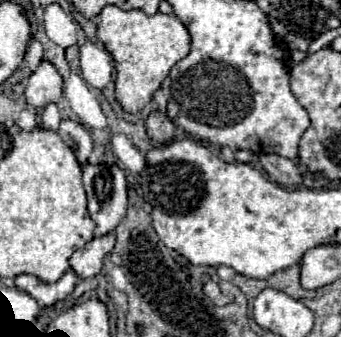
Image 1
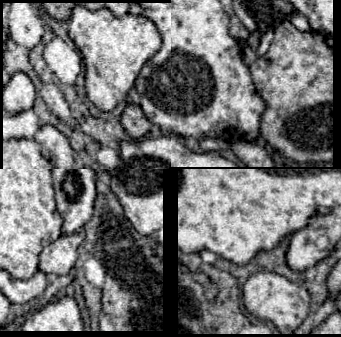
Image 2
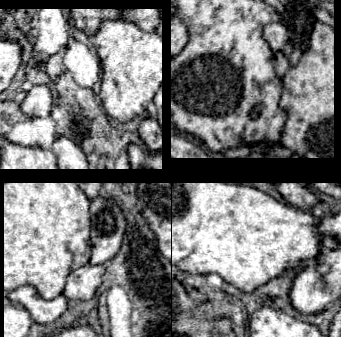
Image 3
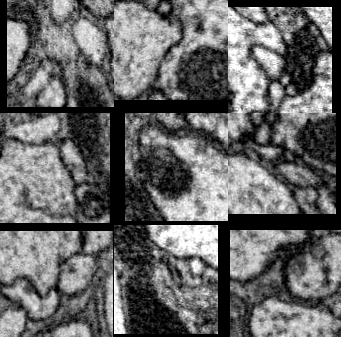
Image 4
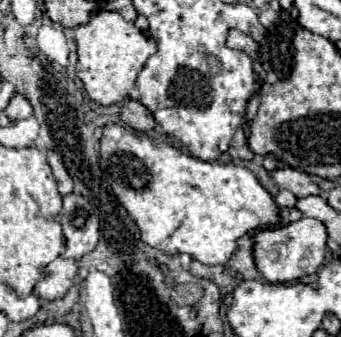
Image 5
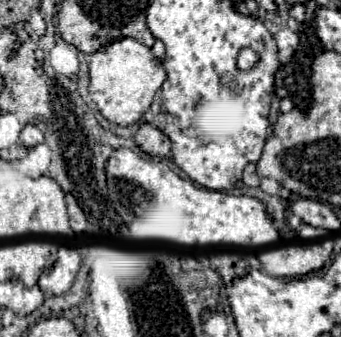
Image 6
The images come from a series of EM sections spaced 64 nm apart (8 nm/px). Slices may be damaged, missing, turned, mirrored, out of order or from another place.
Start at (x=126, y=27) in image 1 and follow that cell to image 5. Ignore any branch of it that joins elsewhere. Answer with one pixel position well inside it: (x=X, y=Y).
(x=111, y=51)

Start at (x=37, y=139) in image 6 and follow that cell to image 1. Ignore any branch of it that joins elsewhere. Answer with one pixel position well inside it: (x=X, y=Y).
(x=44, y=87)

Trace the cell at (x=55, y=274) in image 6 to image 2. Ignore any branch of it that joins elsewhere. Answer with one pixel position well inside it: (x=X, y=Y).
(x=58, y=258)

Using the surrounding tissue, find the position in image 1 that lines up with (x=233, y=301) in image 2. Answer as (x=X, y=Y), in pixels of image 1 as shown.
(x=240, y=315)

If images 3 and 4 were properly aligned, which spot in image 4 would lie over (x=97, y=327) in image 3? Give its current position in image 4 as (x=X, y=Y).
(x=97, y=314)

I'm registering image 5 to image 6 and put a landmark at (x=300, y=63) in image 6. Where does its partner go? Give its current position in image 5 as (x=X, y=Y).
(x=285, y=44)

